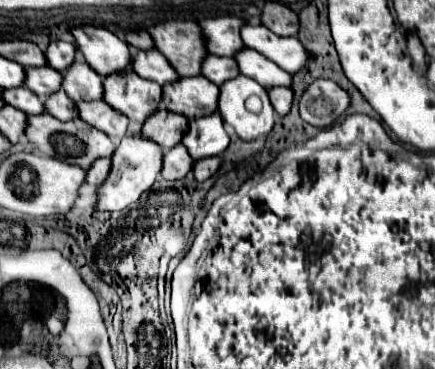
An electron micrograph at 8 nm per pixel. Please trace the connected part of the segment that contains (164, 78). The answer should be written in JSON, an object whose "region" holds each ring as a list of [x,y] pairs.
{"region":[[[137,50],[135,52],[135,62],[131,64],[131,68],[147,78],[153,80],[157,84],[169,84],[169,82],[177,82],[181,76],[177,74],[177,70],[169,64],[169,60],[159,52],[159,50]]]}

